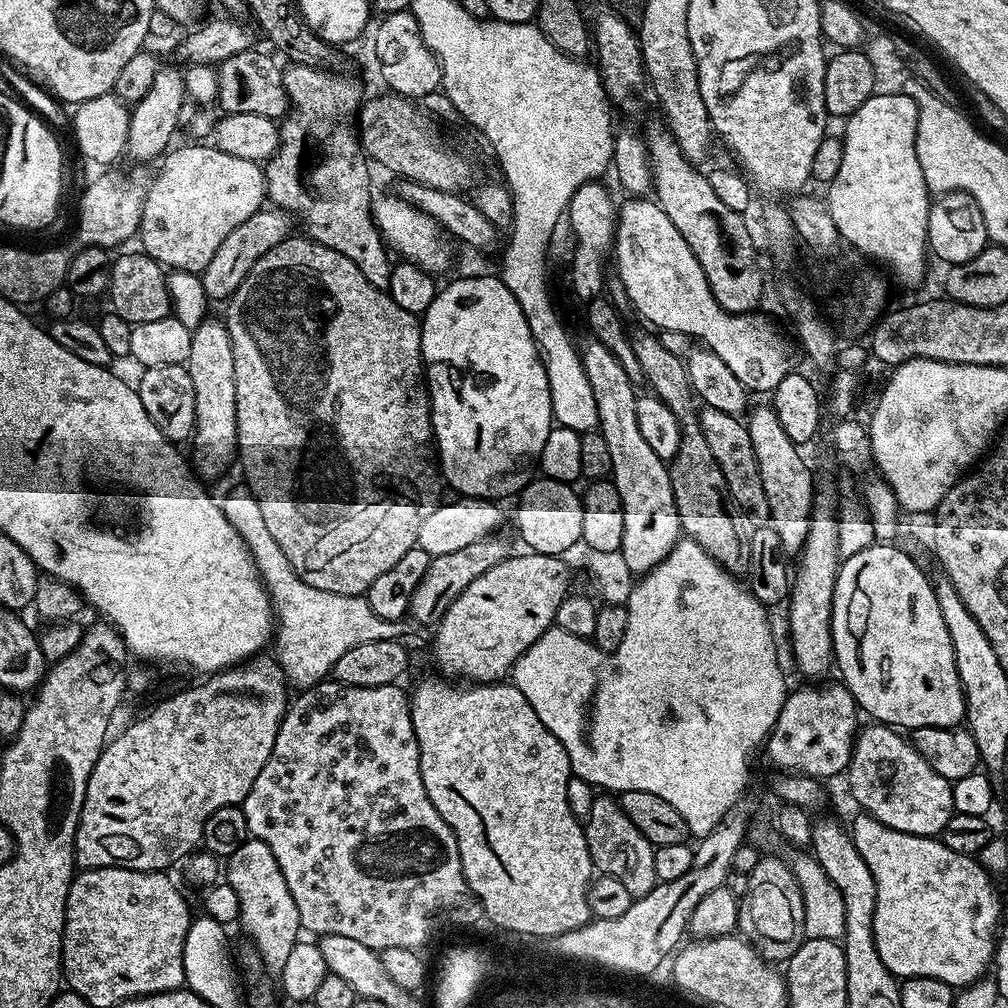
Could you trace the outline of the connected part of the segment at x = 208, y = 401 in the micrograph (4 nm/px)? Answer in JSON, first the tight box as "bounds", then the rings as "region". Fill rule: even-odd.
{"bounds":[186,319,238,481],"region":[[[204,319],[196,329],[192,330],[186,367],[190,374],[190,382],[194,382],[194,406],[196,407],[196,431],[193,432],[190,441],[190,447],[192,447],[190,460],[195,471],[205,481],[212,480],[234,464],[238,456],[234,350],[230,342],[228,325],[223,319]]]}

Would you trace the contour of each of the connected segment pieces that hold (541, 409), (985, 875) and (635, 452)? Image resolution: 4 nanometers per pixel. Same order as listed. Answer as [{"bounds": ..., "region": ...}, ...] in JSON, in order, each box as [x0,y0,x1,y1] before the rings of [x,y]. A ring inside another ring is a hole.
[{"bounds":[420,275,554,498],"region":[[[499,275],[492,276],[464,276],[453,284],[448,284],[437,291],[434,302],[422,313],[420,326],[420,337],[422,338],[422,354],[426,369],[426,383],[432,401],[432,431],[434,433],[434,444],[438,449],[438,460],[442,465],[442,472],[448,475],[448,480],[457,488],[457,493],[468,498],[500,498],[496,496],[508,496],[519,493],[523,489],[525,477],[508,476],[511,472],[520,472],[528,463],[533,463],[534,458],[542,454],[542,446],[546,446],[546,438],[554,426],[552,419],[552,403],[550,402],[550,386],[546,378],[544,361],[540,358],[540,350],[530,334],[530,326],[526,322],[526,314],[522,314],[522,306],[510,294]]]},{"bounds":[850,814,1001,990],"region":[[[859,814],[850,823],[850,831],[854,846],[858,846],[858,854],[870,866],[870,874],[874,874],[874,886],[876,887],[876,901],[874,902],[874,942],[878,946],[878,955],[882,957],[882,962],[892,971],[892,975],[897,978],[907,978],[909,976],[925,976],[926,978],[938,978],[946,982],[953,988],[959,990],[973,984],[975,980],[981,979],[984,972],[989,971],[996,954],[996,945],[998,940],[998,929],[1001,927],[1000,921],[1000,896],[996,893],[996,888],[992,885],[993,877],[988,869],[980,865],[979,859],[975,855],[955,853],[946,846],[940,838],[930,836],[915,836],[894,830],[882,822],[878,822],[874,817],[867,814]]]},{"bounds":[579,338,682,574],"region":[[[594,338],[589,339],[589,344],[581,347],[579,353],[598,406],[598,431],[606,438],[606,446],[610,449],[610,483],[618,490],[618,498],[622,498],[624,517],[620,553],[633,574],[643,574],[655,564],[661,564],[682,538],[669,465],[650,450],[646,438],[642,438],[642,430],[638,430],[638,392],[632,389],[633,377],[628,376],[614,354]]]}]

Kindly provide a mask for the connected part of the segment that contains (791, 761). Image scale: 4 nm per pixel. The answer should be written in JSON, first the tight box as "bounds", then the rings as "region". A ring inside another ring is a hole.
{"bounds":[766,682,860,780],"region":[[[820,682],[817,688],[796,688],[787,693],[784,698],[784,705],[782,706],[782,710],[778,714],[778,718],[774,722],[774,726],[772,727],[771,732],[768,733],[766,737],[766,748],[768,744],[768,760],[773,764],[774,767],[780,768],[776,770],[783,770],[788,774],[799,774],[802,776],[815,776],[817,778],[821,778],[827,780],[826,778],[832,778],[838,774],[843,775],[849,766],[849,760],[852,757],[852,745],[855,743],[856,734],[860,728],[860,722],[858,722],[858,718],[860,719],[860,714],[858,711],[858,706],[850,694],[847,687],[842,682],[835,682],[836,684],[826,684],[824,682]]]}

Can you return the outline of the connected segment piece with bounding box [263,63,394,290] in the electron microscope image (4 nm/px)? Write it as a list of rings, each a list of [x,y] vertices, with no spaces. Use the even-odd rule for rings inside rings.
[[[289,63],[283,73],[290,111],[280,124],[278,150],[263,165],[267,199],[289,217],[296,219],[297,216],[304,223],[302,232],[307,239],[330,250],[338,250],[338,254],[346,254],[370,286],[387,290],[394,264],[388,261],[389,249],[372,218],[374,195],[368,189],[370,161],[360,146],[360,137],[354,127],[354,117],[362,103],[360,84],[356,80],[347,80],[339,71],[311,69],[294,63]]]

